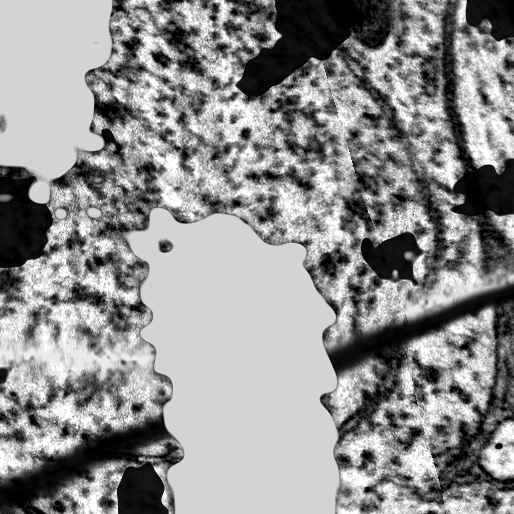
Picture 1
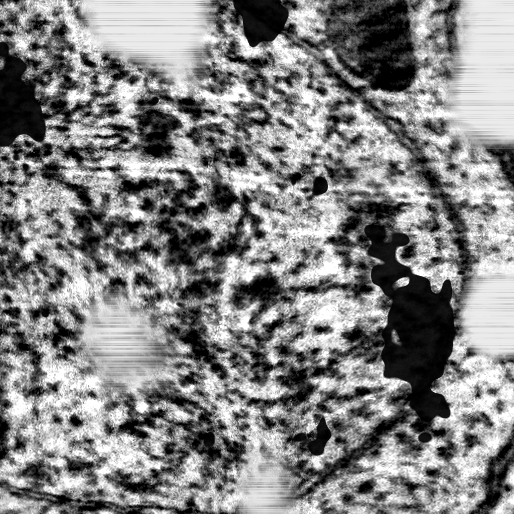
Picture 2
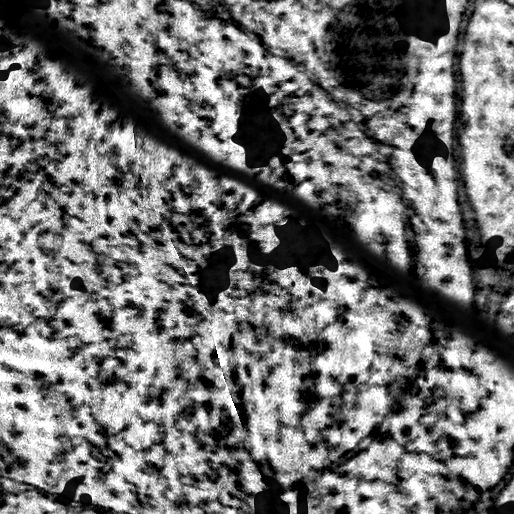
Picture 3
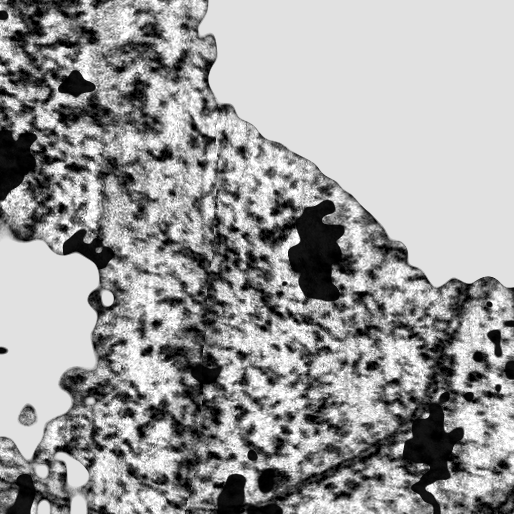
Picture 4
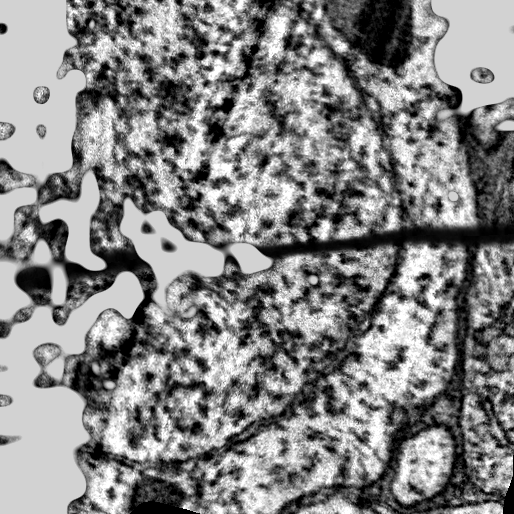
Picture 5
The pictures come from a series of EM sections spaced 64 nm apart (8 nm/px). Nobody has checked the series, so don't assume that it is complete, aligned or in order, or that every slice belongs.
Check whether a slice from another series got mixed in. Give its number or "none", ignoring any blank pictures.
none

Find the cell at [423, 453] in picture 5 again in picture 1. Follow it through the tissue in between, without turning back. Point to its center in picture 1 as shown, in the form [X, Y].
[509, 454]

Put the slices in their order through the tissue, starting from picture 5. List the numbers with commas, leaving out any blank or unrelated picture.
5, 2, 3, 4, 1

